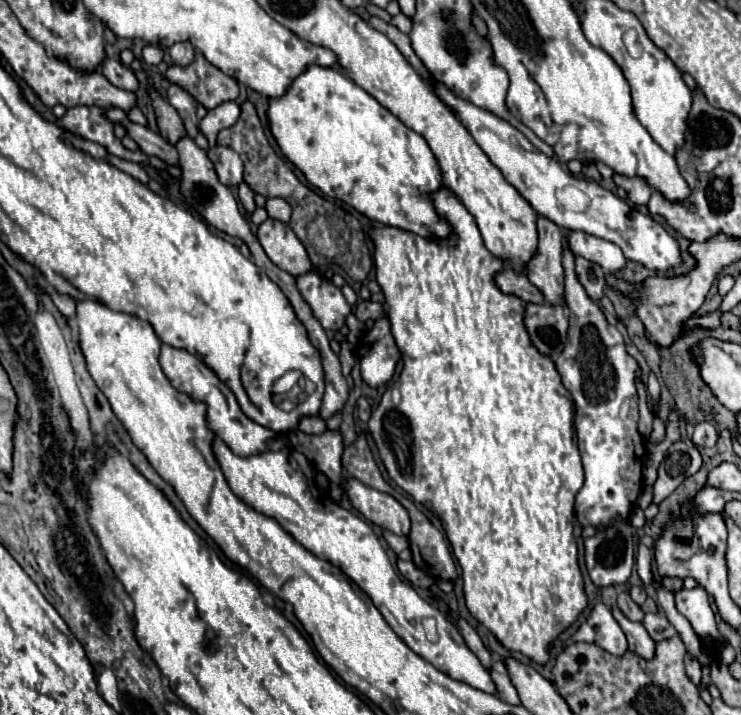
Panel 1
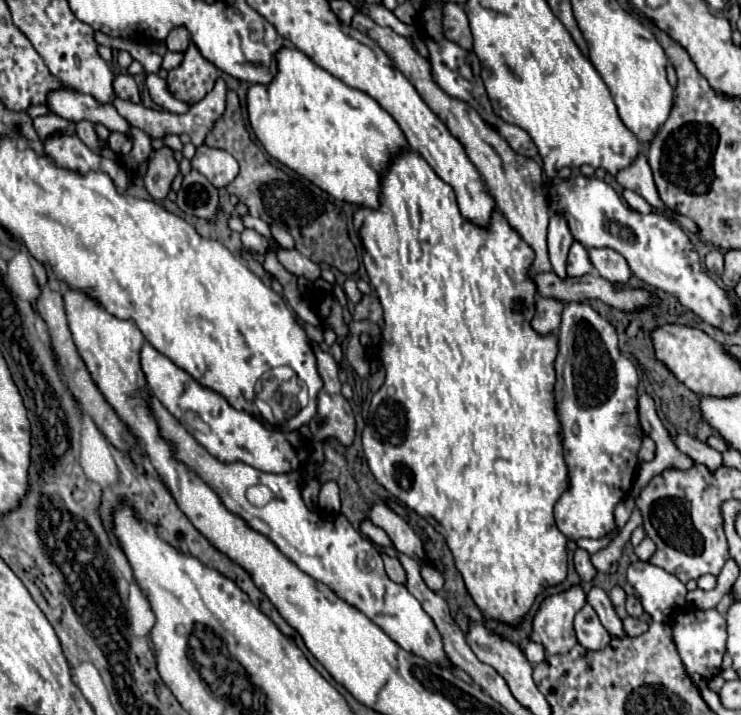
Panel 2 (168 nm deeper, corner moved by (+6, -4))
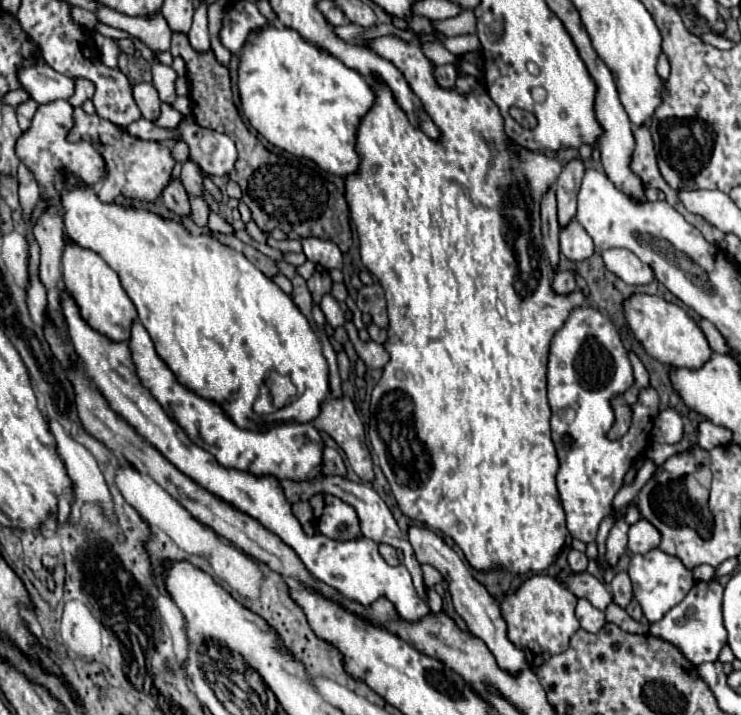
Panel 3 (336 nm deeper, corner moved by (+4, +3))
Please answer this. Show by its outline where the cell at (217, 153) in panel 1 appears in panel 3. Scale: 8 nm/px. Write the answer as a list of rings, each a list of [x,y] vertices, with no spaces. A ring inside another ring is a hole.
[[[190,119],[180,123],[178,133],[190,147],[190,161],[198,163],[208,175],[222,177],[234,169],[236,147],[228,135],[204,129]]]

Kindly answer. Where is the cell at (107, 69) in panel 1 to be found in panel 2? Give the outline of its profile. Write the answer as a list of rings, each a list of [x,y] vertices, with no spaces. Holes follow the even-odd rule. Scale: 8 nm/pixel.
[[[118,74],[116,76],[116,80],[114,80],[114,92],[122,100],[140,104],[140,92],[138,92],[138,86],[136,86],[136,82],[134,82],[134,78],[130,74]]]

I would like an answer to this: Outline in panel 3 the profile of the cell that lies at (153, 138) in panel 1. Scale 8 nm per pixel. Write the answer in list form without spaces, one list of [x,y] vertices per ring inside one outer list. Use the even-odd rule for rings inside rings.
[[[46,63],[20,69],[18,77],[30,97],[42,105],[56,99],[70,99],[70,93],[74,93],[74,81],[62,73],[56,73]]]

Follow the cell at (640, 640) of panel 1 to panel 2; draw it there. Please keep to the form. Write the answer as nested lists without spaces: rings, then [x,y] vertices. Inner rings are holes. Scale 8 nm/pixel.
[[[594,586],[594,588],[588,592],[588,598],[586,598],[586,600],[588,600],[588,604],[596,610],[596,614],[598,614],[598,618],[600,618],[602,626],[610,632],[610,636],[624,636],[622,620],[616,616],[612,602],[610,602],[608,594],[606,594],[602,588]]]

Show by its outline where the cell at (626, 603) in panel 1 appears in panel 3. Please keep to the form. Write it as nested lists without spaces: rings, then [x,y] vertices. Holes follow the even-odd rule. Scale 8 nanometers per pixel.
[[[616,573],[612,583],[610,583],[610,593],[612,593],[612,599],[616,605],[620,607],[626,607],[632,599],[632,583],[630,583],[630,577],[628,573]]]

